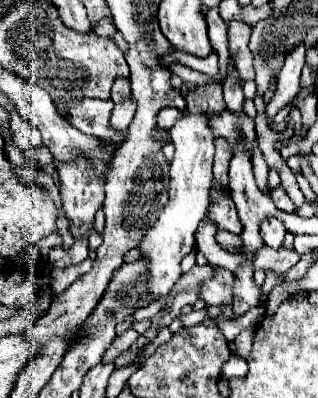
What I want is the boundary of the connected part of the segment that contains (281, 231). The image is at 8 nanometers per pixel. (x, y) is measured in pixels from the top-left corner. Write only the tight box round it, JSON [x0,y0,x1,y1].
[260,219,286,249]

